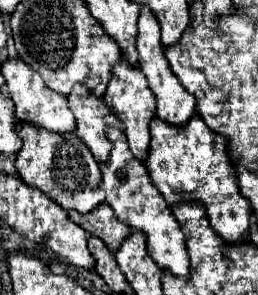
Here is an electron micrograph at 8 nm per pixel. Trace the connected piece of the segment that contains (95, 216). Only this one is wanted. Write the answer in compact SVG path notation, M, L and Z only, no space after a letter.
M108 203L98 205L92 213L86 213L86 215L76 213L76 211L68 211L68 217L76 225L84 227L90 235L100 237L108 245L110 251L116 251L122 245L122 241L130 235L128 225L124 225L122 221L116 219L116 215L112 213L112 207Z

